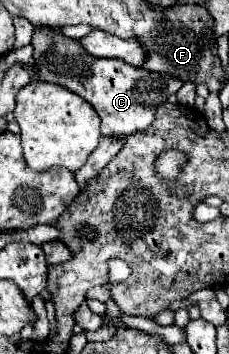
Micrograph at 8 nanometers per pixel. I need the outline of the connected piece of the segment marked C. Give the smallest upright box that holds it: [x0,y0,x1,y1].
[30,27,176,139]

